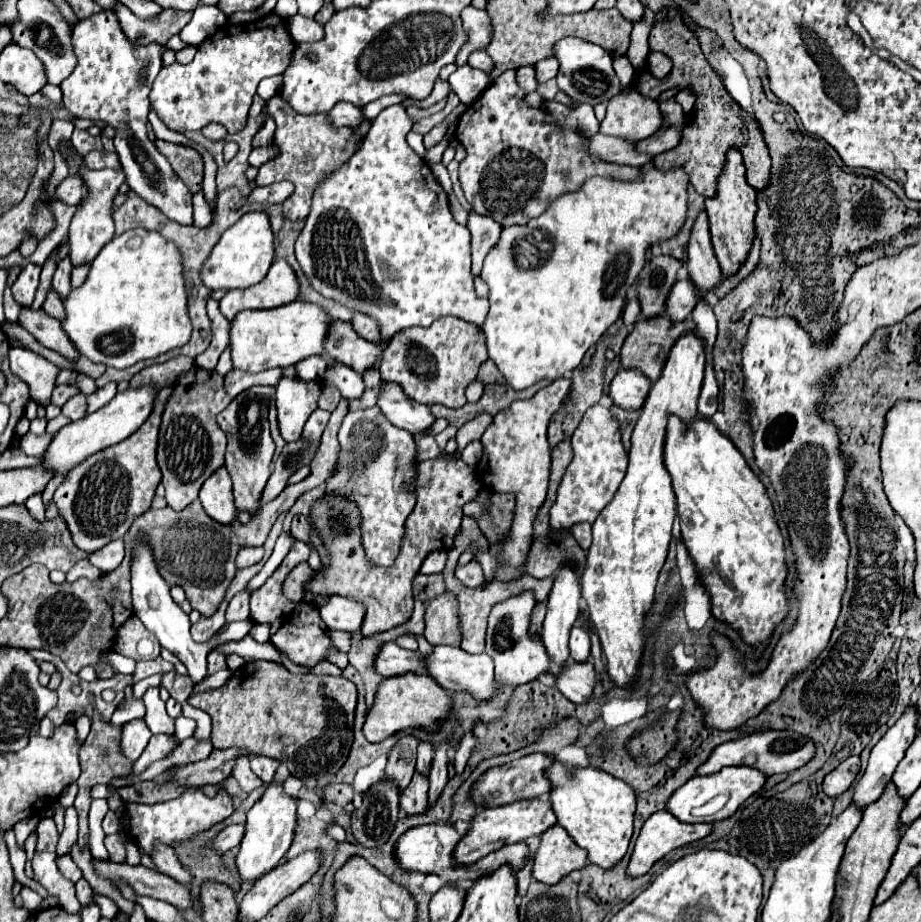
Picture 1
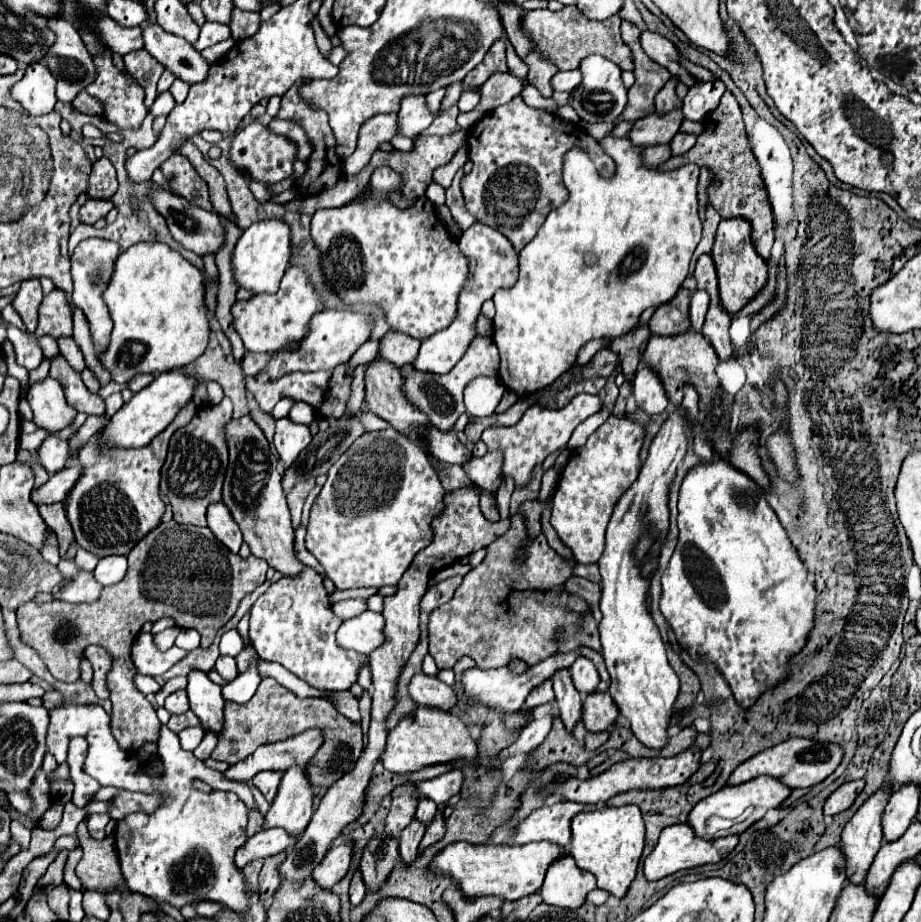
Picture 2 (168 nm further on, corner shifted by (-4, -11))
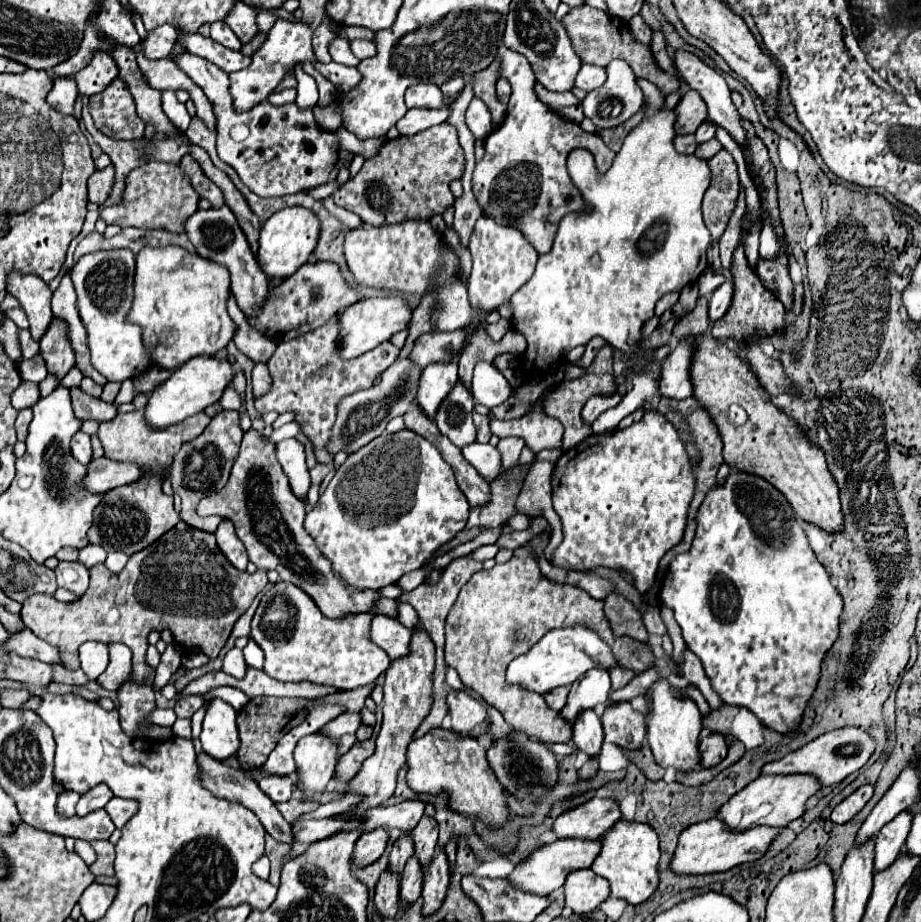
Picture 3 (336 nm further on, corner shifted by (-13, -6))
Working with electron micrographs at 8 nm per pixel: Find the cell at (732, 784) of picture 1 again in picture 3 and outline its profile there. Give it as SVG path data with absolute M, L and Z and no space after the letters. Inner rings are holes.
M762 775L736 793L718 813L730 829L745 830L755 825L786 827L790 821L806 813L806 801L818 793L820 781L814 775Z

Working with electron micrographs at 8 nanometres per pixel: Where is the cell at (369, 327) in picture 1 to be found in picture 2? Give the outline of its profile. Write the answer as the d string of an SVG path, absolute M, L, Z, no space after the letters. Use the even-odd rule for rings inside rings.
M389 330L381 340L379 340L379 356L393 366L401 368L405 364L411 364L419 352L421 340L415 340L407 334Z

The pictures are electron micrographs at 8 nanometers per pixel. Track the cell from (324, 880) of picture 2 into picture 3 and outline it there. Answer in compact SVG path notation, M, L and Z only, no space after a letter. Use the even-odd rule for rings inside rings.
M374 829L370 833L362 833L354 847L354 867L366 867L378 861L388 845L388 831L386 829Z

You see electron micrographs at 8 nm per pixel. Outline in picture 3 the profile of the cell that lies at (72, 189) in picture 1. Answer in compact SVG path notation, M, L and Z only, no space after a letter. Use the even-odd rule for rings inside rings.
M150 161L135 168L127 176L126 189L119 205L102 209L100 217L106 225L138 227L138 229L166 229L170 233L184 233L184 221L198 209L200 195L194 191L190 179L180 171L180 165Z

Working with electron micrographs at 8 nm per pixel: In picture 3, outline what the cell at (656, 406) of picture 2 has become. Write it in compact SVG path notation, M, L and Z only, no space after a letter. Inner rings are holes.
M684 339L662 361L660 393L668 399L686 399L694 395L690 379L690 359L694 353L694 339Z

